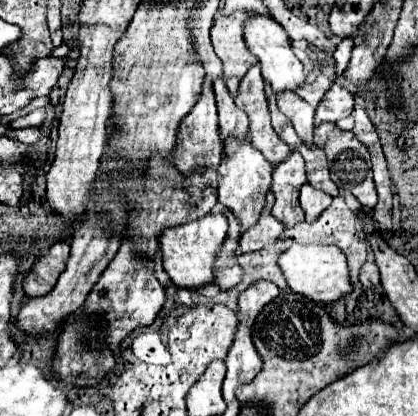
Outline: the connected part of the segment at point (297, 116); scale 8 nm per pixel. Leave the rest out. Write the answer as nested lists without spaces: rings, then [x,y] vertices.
[[[296,93],[278,95],[278,109],[292,121],[296,133],[304,139],[304,143],[312,145],[314,135],[314,107],[300,99]]]

